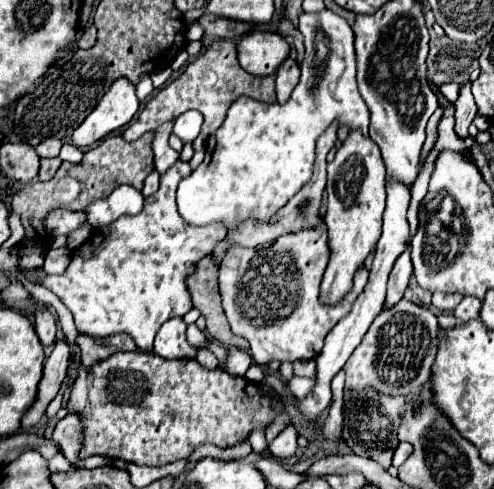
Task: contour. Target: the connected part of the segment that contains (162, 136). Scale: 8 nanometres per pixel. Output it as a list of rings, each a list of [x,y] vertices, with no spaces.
[[[174,121],[162,123],[158,129],[154,129],[154,139],[152,139],[152,151],[154,151],[154,167],[158,173],[164,173],[168,167],[172,167],[172,163],[176,163],[176,159],[180,157],[170,145],[168,145],[168,137],[172,133]]]

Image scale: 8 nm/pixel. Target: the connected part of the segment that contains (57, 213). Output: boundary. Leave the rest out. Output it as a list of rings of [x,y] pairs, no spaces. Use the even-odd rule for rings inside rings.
[[[54,209],[52,215],[44,219],[44,227],[52,235],[70,235],[74,229],[78,229],[86,221],[86,215],[82,211],[74,213],[68,209]]]

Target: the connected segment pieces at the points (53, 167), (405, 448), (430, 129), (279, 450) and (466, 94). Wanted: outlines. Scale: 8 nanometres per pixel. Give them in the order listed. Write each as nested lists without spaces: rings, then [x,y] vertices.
[[[54,157],[54,159],[40,159],[40,173],[38,173],[38,179],[40,179],[40,181],[50,181],[50,179],[56,175],[56,171],[58,171],[60,165],[62,165],[60,157]]]
[[[400,443],[400,445],[398,445],[398,451],[394,453],[392,465],[394,465],[394,467],[400,467],[410,455],[412,455],[412,445],[410,445],[410,443]]]
[[[436,109],[436,113],[434,113],[434,115],[430,117],[430,121],[428,121],[428,127],[426,127],[426,143],[424,143],[422,157],[426,157],[426,155],[430,153],[430,149],[434,147],[434,143],[436,143],[436,137],[438,137],[438,133],[436,133],[436,125],[438,125],[440,117],[442,117],[442,109]]]
[[[290,425],[290,427],[286,427],[274,441],[270,441],[268,443],[268,453],[272,455],[272,457],[276,457],[276,459],[284,459],[284,457],[292,457],[294,455],[294,451],[296,451],[296,437],[298,437],[298,433],[296,433],[296,429]]]
[[[470,83],[464,85],[464,89],[460,91],[460,97],[456,99],[456,125],[454,125],[454,131],[460,139],[466,139],[468,137],[468,127],[472,123],[472,119],[476,117],[476,103],[472,99],[472,93],[470,93]]]

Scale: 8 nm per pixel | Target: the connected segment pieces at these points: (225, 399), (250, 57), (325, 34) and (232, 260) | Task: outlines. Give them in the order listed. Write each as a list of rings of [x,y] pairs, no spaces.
[[[118,351],[104,361],[98,361],[90,369],[78,369],[78,377],[72,385],[66,409],[68,413],[80,415],[84,433],[80,459],[102,455],[110,459],[124,459],[126,463],[160,467],[186,459],[194,447],[202,443],[214,443],[216,447],[226,449],[248,439],[252,429],[266,429],[270,425],[270,421],[280,413],[282,403],[270,395],[262,395],[256,383],[250,383],[242,377],[232,379],[220,369],[208,371],[194,359],[168,361],[154,355],[152,351]]]
[[[252,31],[238,41],[240,67],[256,77],[274,75],[288,53],[290,45],[286,39],[270,31]]]
[[[322,9],[320,13],[300,13],[298,17],[298,31],[304,35],[304,45],[306,45],[306,57],[304,57],[304,63],[302,63],[302,75],[300,75],[300,83],[296,85],[292,97],[284,103],[284,105],[270,105],[270,103],[260,103],[256,99],[238,99],[230,111],[228,111],[228,117],[226,121],[222,123],[222,127],[210,135],[208,139],[208,149],[206,149],[206,159],[200,163],[200,167],[196,171],[192,171],[190,177],[182,179],[182,183],[178,185],[178,213],[182,215],[184,221],[192,223],[192,225],[208,225],[208,223],[214,223],[214,221],[220,221],[228,227],[228,231],[232,227],[236,227],[236,223],[240,223],[242,219],[270,219],[284,203],[288,203],[288,199],[292,199],[292,195],[296,191],[300,191],[300,187],[310,179],[312,175],[312,163],[314,163],[314,145],[316,145],[316,139],[322,135],[322,131],[328,127],[328,123],[332,123],[332,119],[338,119],[340,123],[346,123],[350,129],[352,127],[360,127],[360,131],[364,131],[364,135],[368,135],[368,107],[356,87],[356,55],[354,55],[354,35],[352,35],[352,29],[350,25],[346,23],[346,19],[342,19],[340,15],[332,13],[330,9]]]
[[[320,223],[316,227],[308,227],[298,233],[282,235],[274,243],[268,243],[264,247],[254,247],[254,249],[240,249],[232,247],[228,255],[224,257],[224,263],[220,267],[218,275],[218,289],[222,297],[222,309],[228,317],[228,323],[232,331],[240,337],[244,337],[250,343],[250,355],[254,363],[264,365],[272,359],[276,361],[298,361],[298,359],[314,359],[324,343],[326,333],[332,329],[332,325],[338,323],[350,309],[368,283],[368,269],[364,265],[358,267],[354,273],[354,285],[346,299],[342,299],[336,307],[322,305],[320,303],[320,281],[328,265],[328,233],[326,233],[326,223]]]

